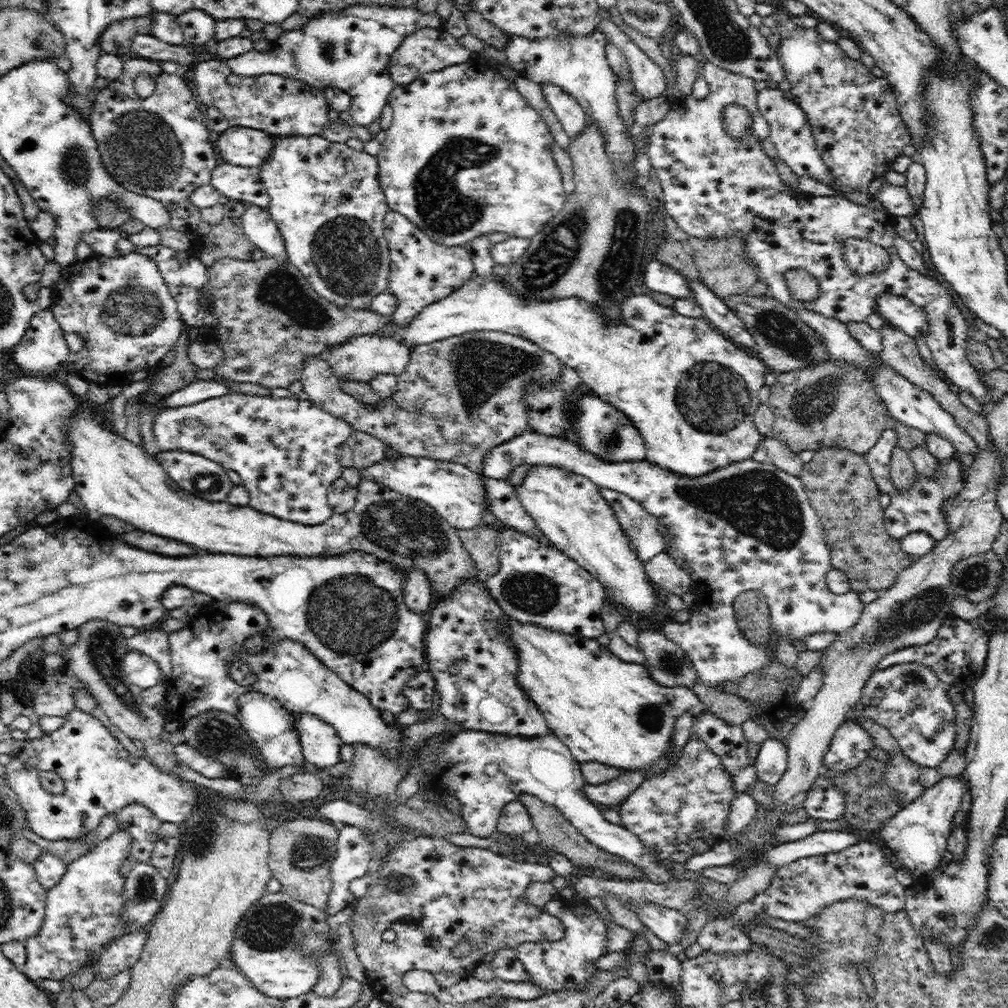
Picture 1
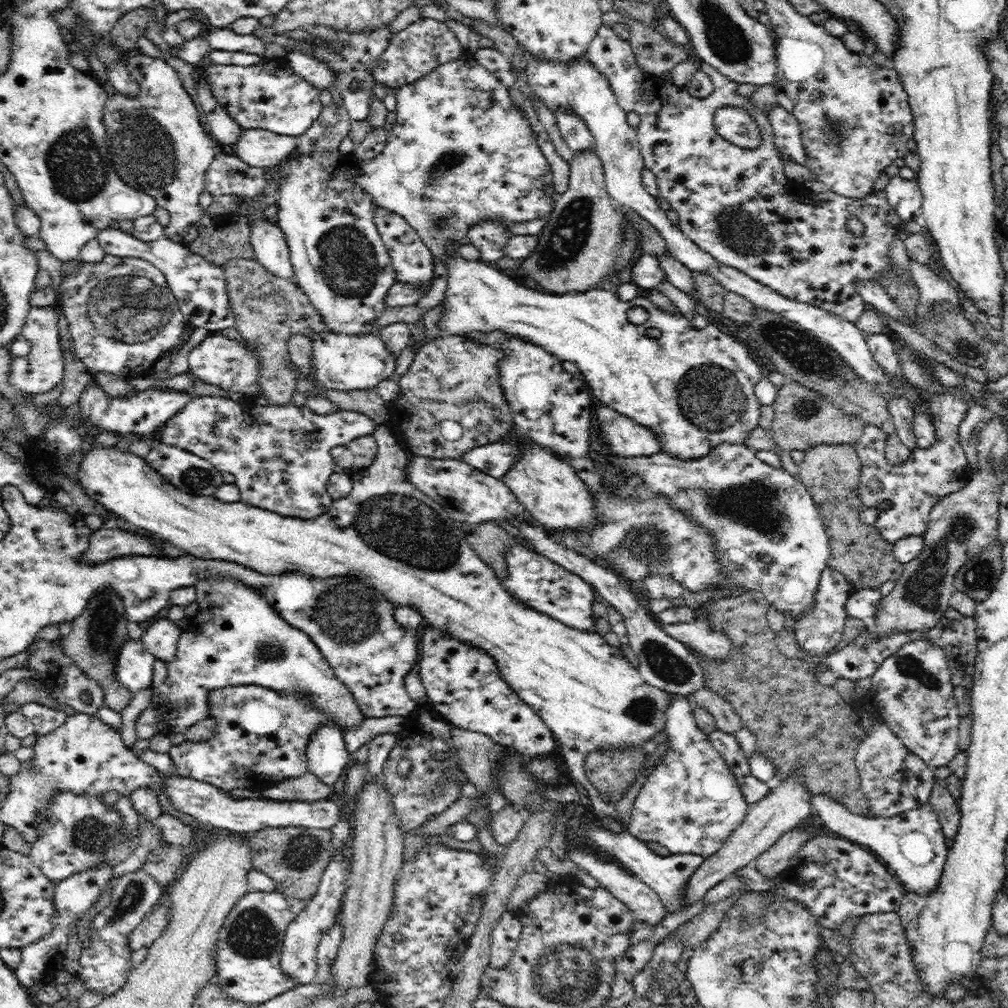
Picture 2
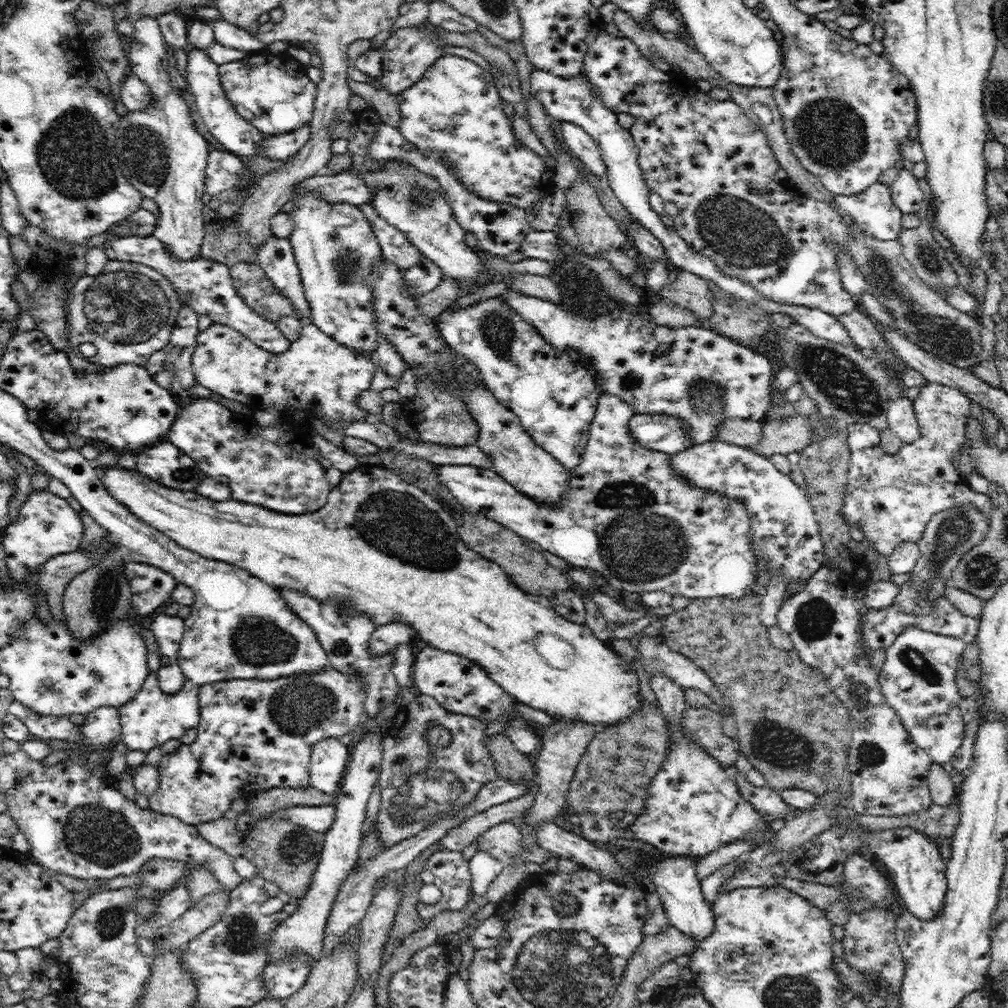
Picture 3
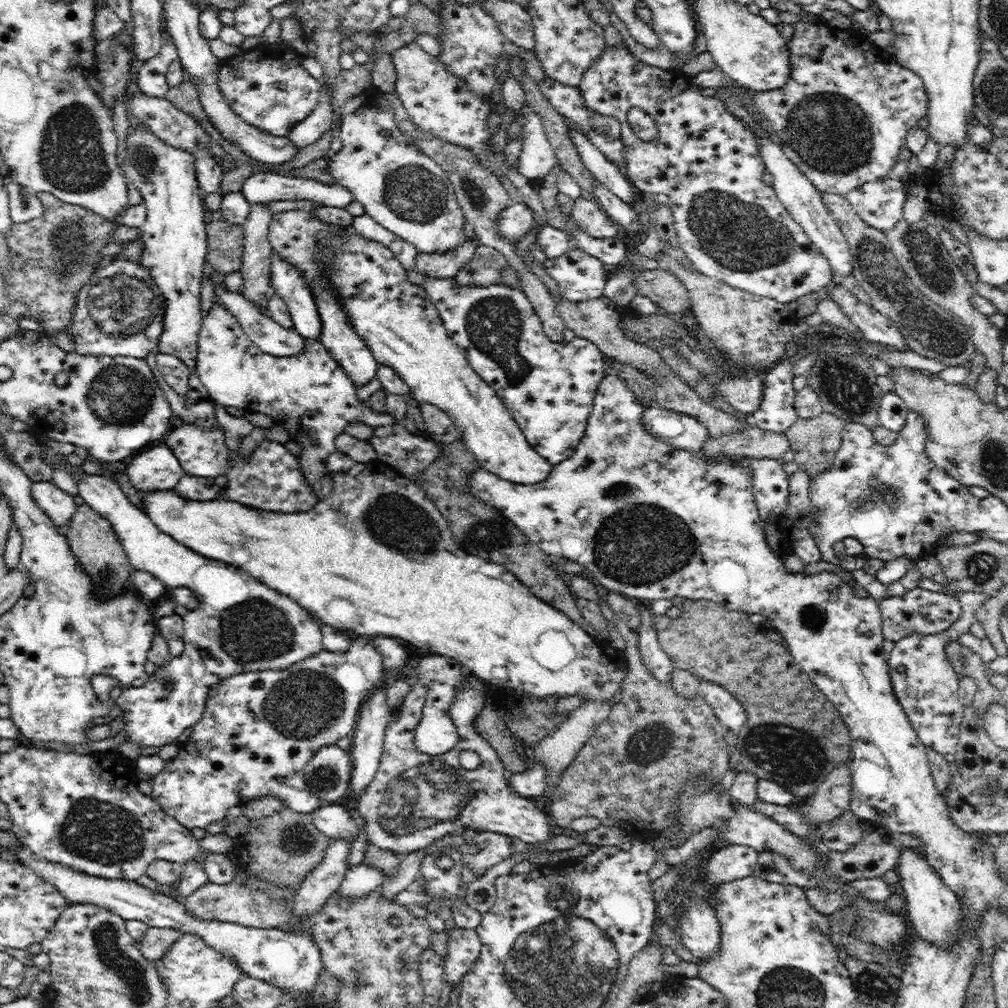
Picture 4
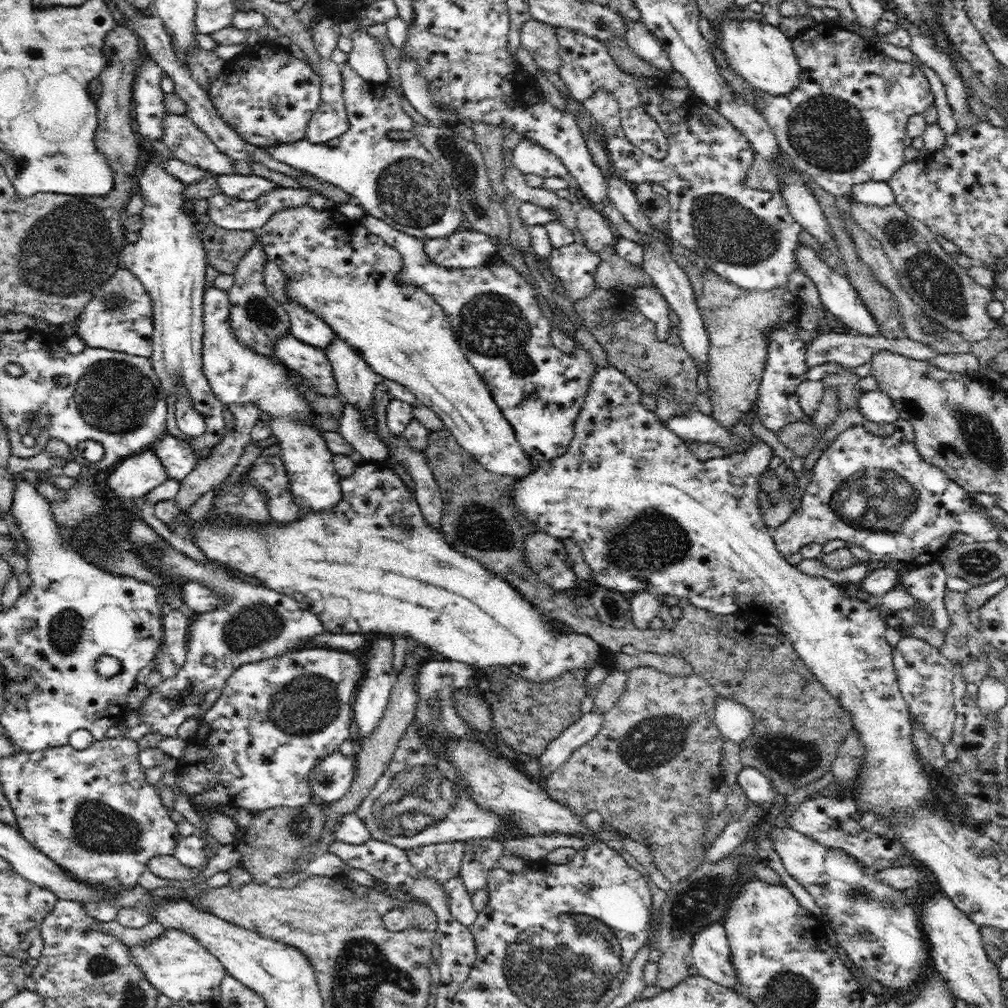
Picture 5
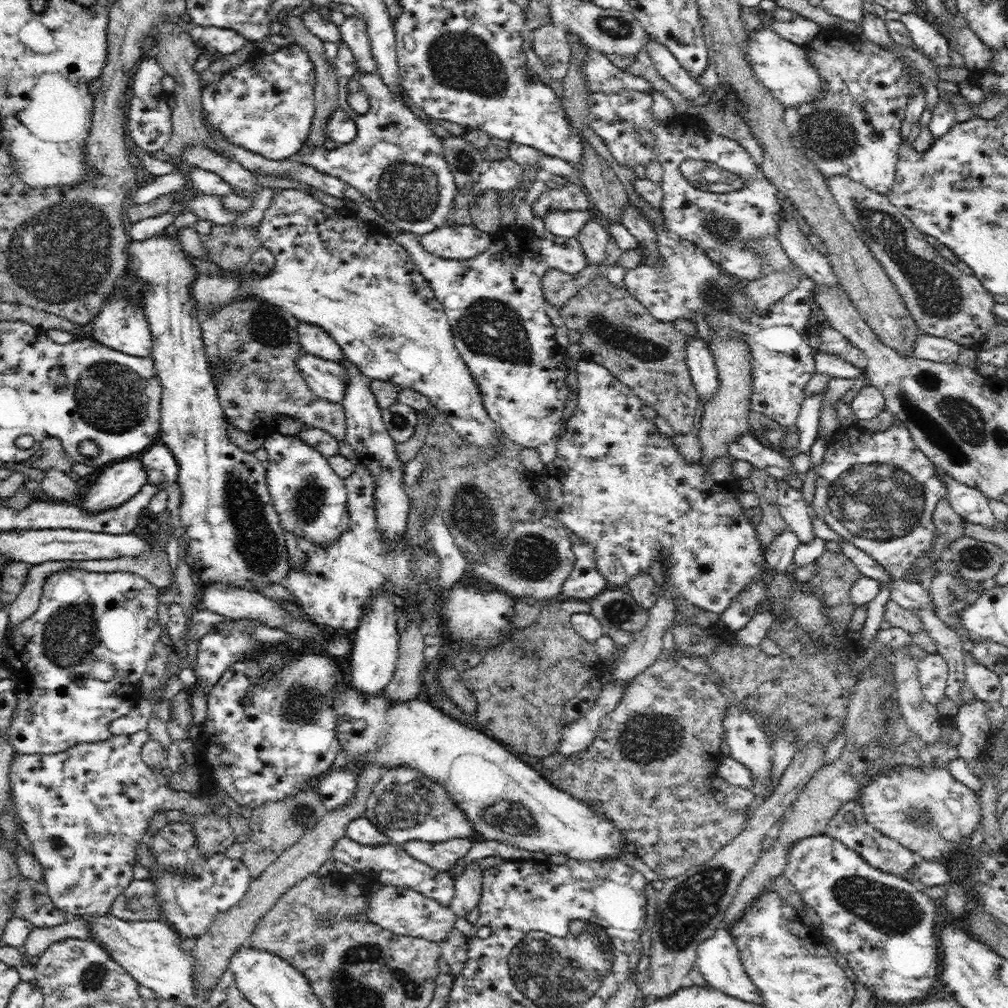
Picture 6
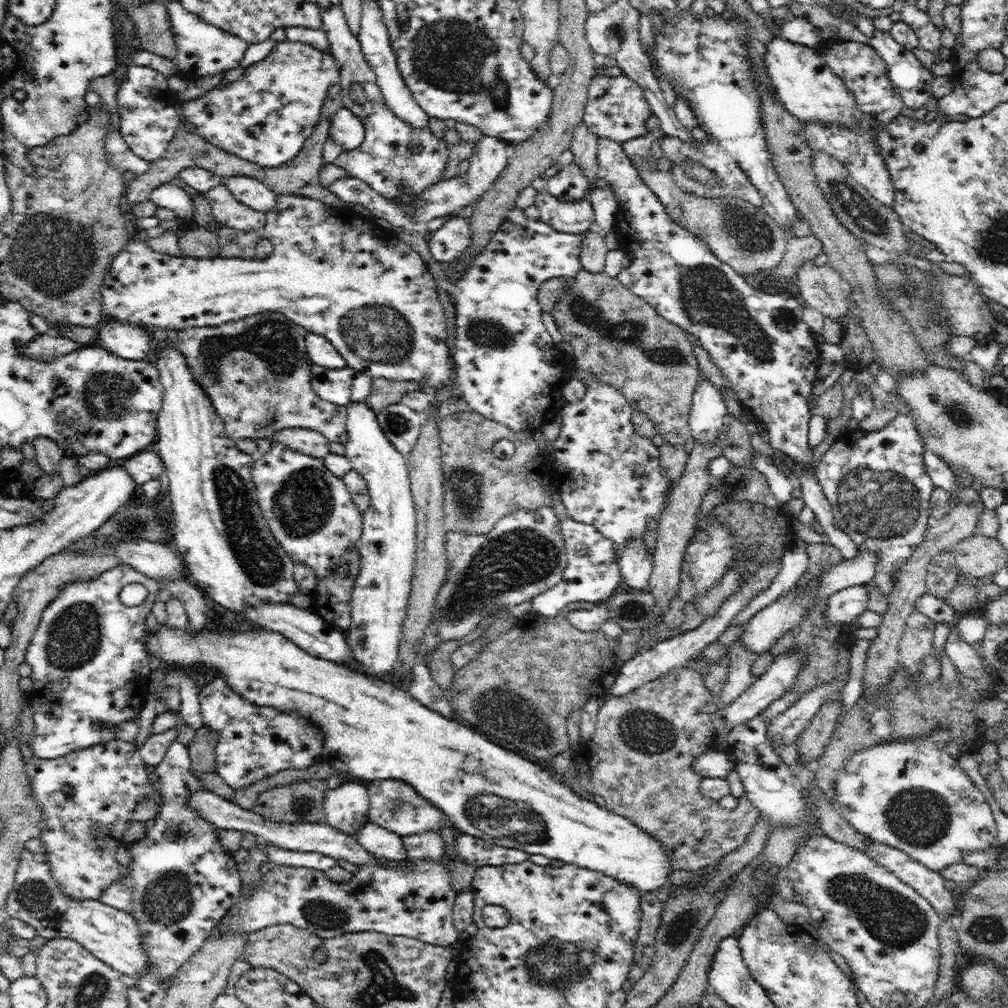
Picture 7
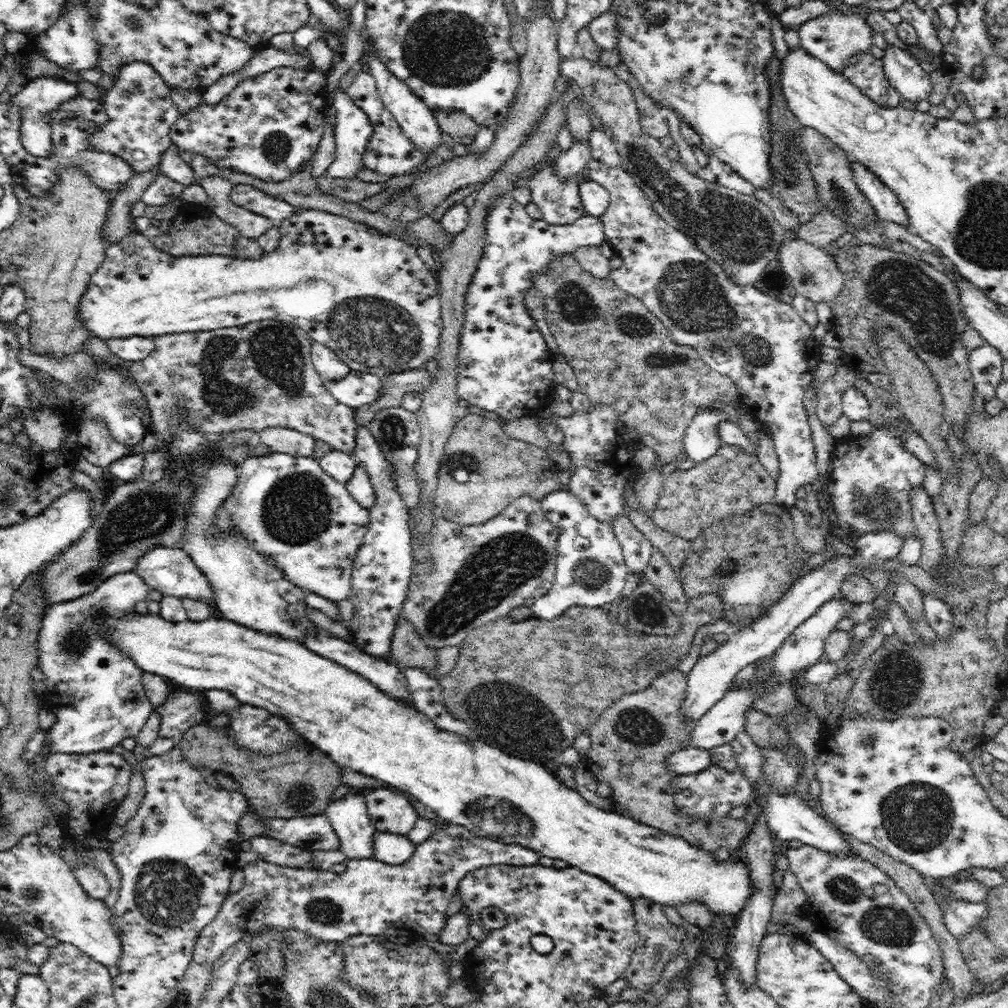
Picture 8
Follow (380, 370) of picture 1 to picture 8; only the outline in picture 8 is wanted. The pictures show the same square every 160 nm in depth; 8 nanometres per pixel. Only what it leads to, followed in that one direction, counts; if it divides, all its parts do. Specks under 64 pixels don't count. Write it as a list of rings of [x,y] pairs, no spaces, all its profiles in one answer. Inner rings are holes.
[[[270,452],[264,456],[250,457],[236,468],[238,473],[238,484],[232,488],[232,495],[223,503],[218,514],[216,514],[216,520],[214,520],[214,527],[218,531],[238,531],[244,539],[248,539],[250,547],[254,547],[256,551],[262,555],[266,555],[268,561],[272,561],[276,567],[280,568],[280,571],[284,572],[284,575],[288,577],[288,581],[293,585],[300,587],[306,594],[315,592],[324,598],[328,598],[333,602],[340,602],[348,600],[350,593],[352,592],[352,569],[353,564],[360,546],[362,546],[364,535],[366,534],[369,515],[368,509],[363,508],[350,494],[347,487],[332,478],[322,467],[319,461],[314,457],[295,457],[290,456],[284,452]]]

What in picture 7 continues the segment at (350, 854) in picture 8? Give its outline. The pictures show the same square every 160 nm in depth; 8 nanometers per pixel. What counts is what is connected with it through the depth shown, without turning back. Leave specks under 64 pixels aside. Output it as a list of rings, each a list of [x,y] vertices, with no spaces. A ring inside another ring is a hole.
[[[344,779],[341,785],[326,791],[323,807],[328,825],[355,836],[369,821],[367,783]]]

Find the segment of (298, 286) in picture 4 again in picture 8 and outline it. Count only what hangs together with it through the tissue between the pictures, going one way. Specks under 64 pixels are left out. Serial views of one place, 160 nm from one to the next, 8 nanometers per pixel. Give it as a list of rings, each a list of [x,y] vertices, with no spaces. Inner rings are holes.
[[[316,341],[311,346],[311,360],[323,380],[338,382],[351,372],[349,366],[332,349]]]

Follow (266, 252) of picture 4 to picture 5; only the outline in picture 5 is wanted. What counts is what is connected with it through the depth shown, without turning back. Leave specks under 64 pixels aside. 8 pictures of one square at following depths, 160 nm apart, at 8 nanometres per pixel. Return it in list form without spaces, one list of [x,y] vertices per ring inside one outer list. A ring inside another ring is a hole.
[[[258,236],[258,239],[240,259],[236,270],[233,272],[234,284],[230,290],[227,290],[228,302],[230,303],[228,319],[230,319],[230,327],[236,335],[236,339],[240,343],[259,355],[268,355],[268,357],[276,360],[275,344],[283,334],[290,331],[291,322],[284,305],[276,302],[267,291],[264,282],[264,266],[266,266],[267,259],[264,245]]]

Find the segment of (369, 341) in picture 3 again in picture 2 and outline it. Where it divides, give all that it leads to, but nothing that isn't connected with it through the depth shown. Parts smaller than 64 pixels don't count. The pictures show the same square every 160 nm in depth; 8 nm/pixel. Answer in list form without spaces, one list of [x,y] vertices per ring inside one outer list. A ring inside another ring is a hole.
[[[339,148],[333,151],[312,151],[307,155],[300,155],[300,158],[296,157],[296,150],[294,150],[287,157],[285,162],[278,165],[282,166],[282,170],[281,177],[279,178],[277,201],[275,202],[278,208],[275,222],[284,231],[293,266],[294,279],[296,279],[298,287],[306,293],[306,296],[310,299],[310,303],[316,308],[316,312],[320,313],[320,316],[324,319],[324,324],[328,325],[330,332],[348,335],[363,335],[374,332],[373,326],[376,317],[387,307],[385,303],[386,295],[390,287],[397,280],[390,255],[388,255],[388,251],[386,250],[386,245],[376,228],[376,223],[374,223],[374,212],[378,206],[376,206],[376,203],[372,201],[372,197],[360,185],[354,185],[354,176],[358,176],[358,172],[366,162],[362,161],[361,158],[356,158],[353,153],[344,154]]]

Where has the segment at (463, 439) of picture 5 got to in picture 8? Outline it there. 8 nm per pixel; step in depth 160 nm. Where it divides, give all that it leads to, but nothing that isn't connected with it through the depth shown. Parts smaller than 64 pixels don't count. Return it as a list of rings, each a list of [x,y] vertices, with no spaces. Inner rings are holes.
[[[297,209],[289,217],[282,219],[277,225],[280,231],[280,240],[276,250],[264,253],[259,259],[242,258],[236,256],[206,255],[206,256],[179,256],[161,251],[154,247],[151,238],[132,231],[124,236],[120,242],[110,244],[104,252],[102,264],[92,273],[88,288],[80,298],[78,319],[88,327],[88,334],[106,341],[108,339],[127,339],[129,336],[155,337],[172,333],[212,331],[232,326],[242,326],[251,322],[266,319],[280,319],[286,323],[298,325],[306,331],[314,341],[328,346],[340,359],[349,366],[351,371],[376,374],[380,378],[405,372],[411,369],[425,368],[427,363],[436,362],[435,356],[440,342],[442,330],[442,317],[439,295],[439,284],[436,273],[418,257],[414,245],[406,243],[404,239],[392,235],[385,235],[370,225],[359,223],[331,212],[316,209]]]

